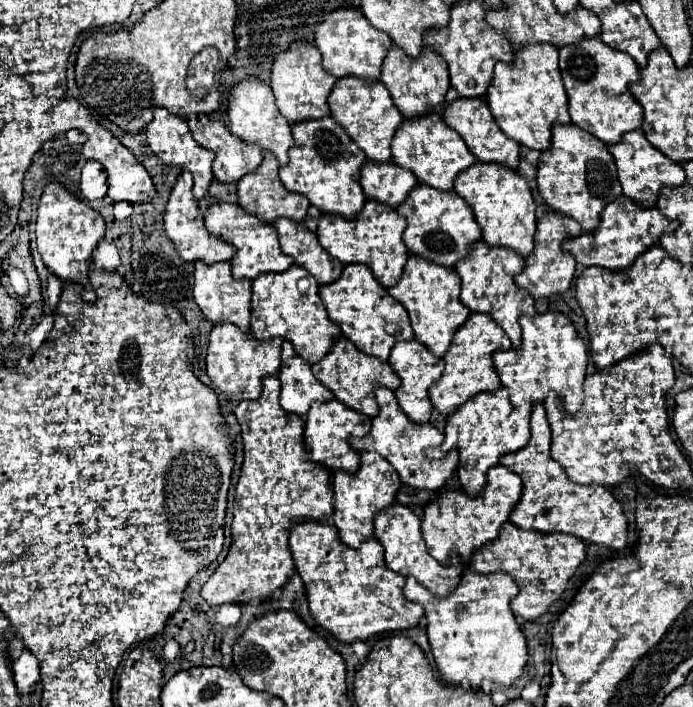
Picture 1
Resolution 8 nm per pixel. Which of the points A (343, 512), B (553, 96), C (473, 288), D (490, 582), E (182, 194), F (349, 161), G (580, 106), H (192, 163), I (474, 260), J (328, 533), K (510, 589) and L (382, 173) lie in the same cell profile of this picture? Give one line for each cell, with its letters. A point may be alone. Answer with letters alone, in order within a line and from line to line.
A
B
C I
D K
E
F
G
H
J
L

